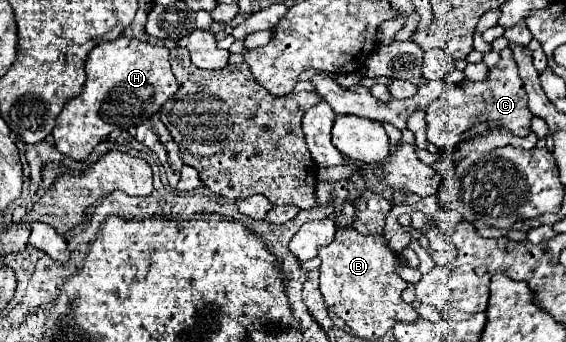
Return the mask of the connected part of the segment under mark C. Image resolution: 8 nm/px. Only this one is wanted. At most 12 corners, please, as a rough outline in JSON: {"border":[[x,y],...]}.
{"border":[[514,59],[484,81],[448,84],[426,111],[442,153],[498,127],[528,135]]}

